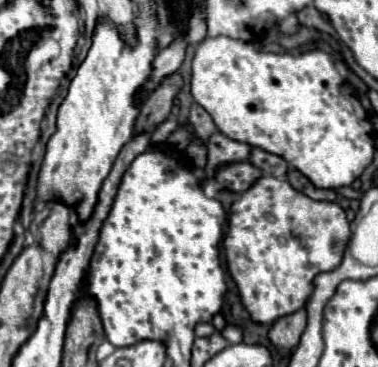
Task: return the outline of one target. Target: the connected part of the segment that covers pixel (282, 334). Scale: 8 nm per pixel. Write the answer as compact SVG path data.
M302 307L300 311L294 311L294 313L290 313L290 315L280 317L280 319L272 325L268 337L270 337L270 341L272 341L274 345L278 345L278 347L282 347L282 349L286 349L286 351L294 351L296 345L298 345L298 341L300 341L300 335L304 333L306 323L308 323L308 313L306 313L306 309Z

